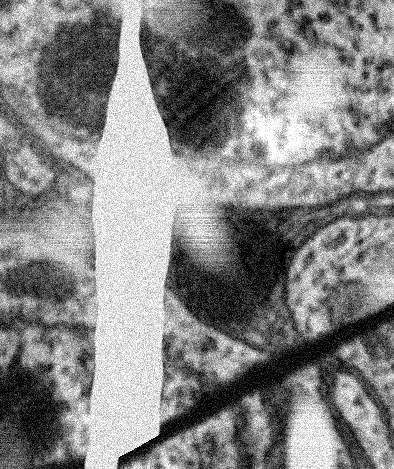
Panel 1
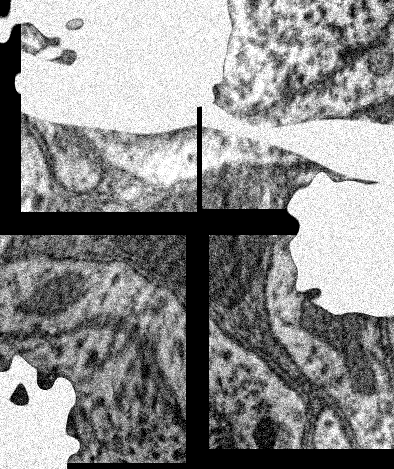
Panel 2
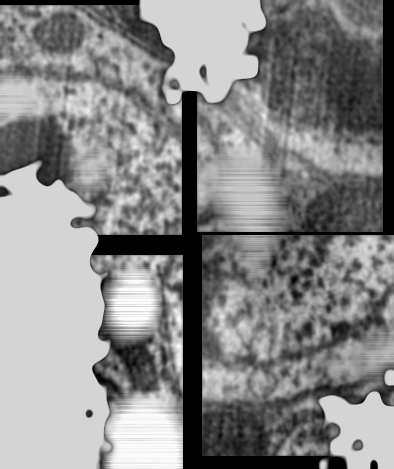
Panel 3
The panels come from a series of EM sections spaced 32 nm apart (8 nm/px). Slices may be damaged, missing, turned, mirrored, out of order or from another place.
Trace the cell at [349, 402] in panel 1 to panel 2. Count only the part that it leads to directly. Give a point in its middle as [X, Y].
[331, 443]

